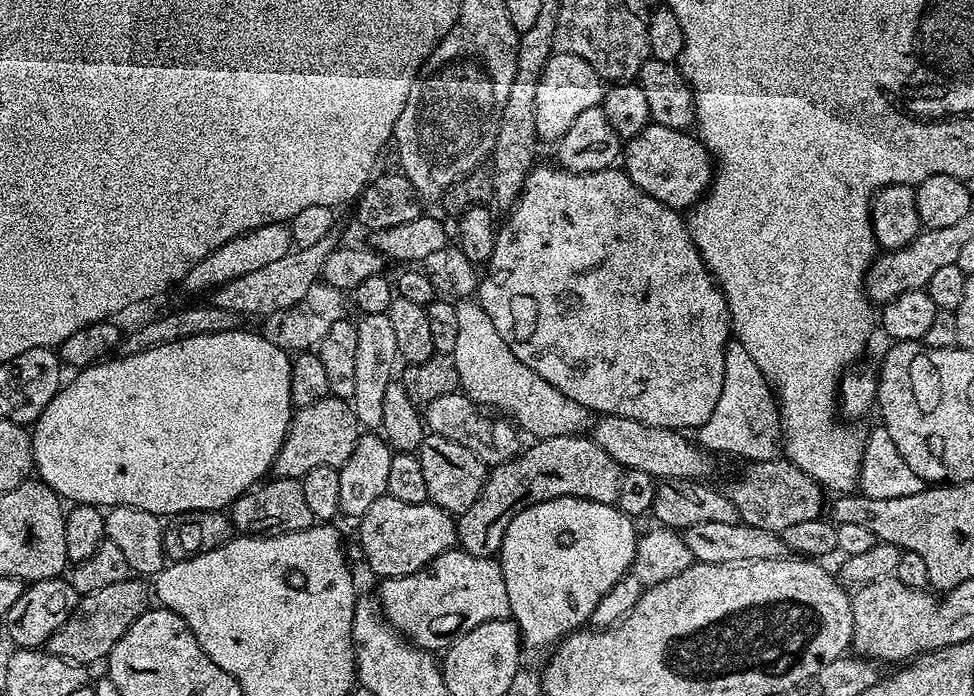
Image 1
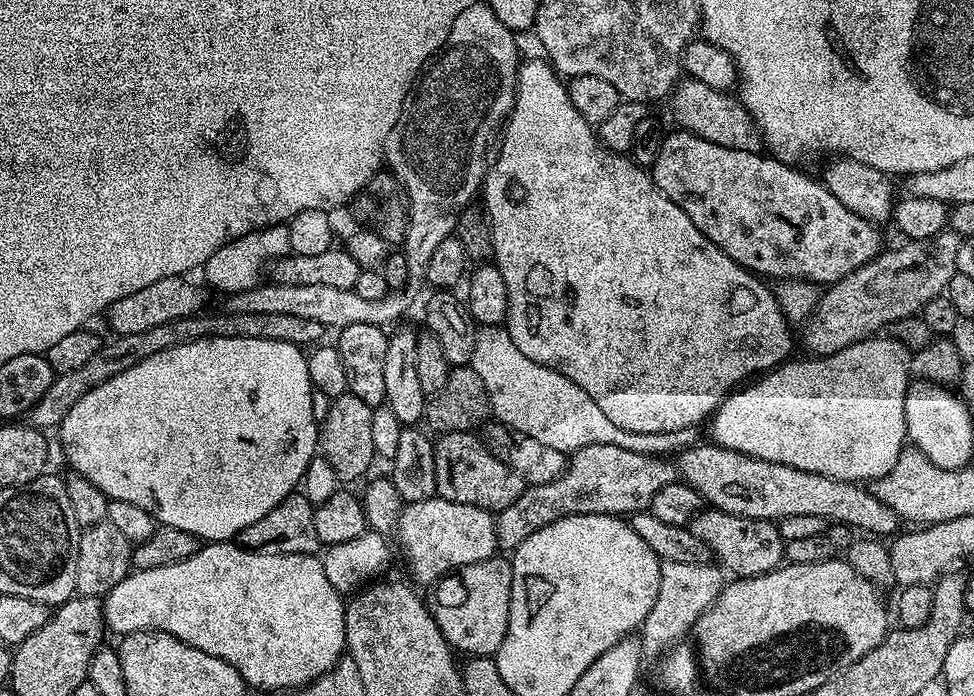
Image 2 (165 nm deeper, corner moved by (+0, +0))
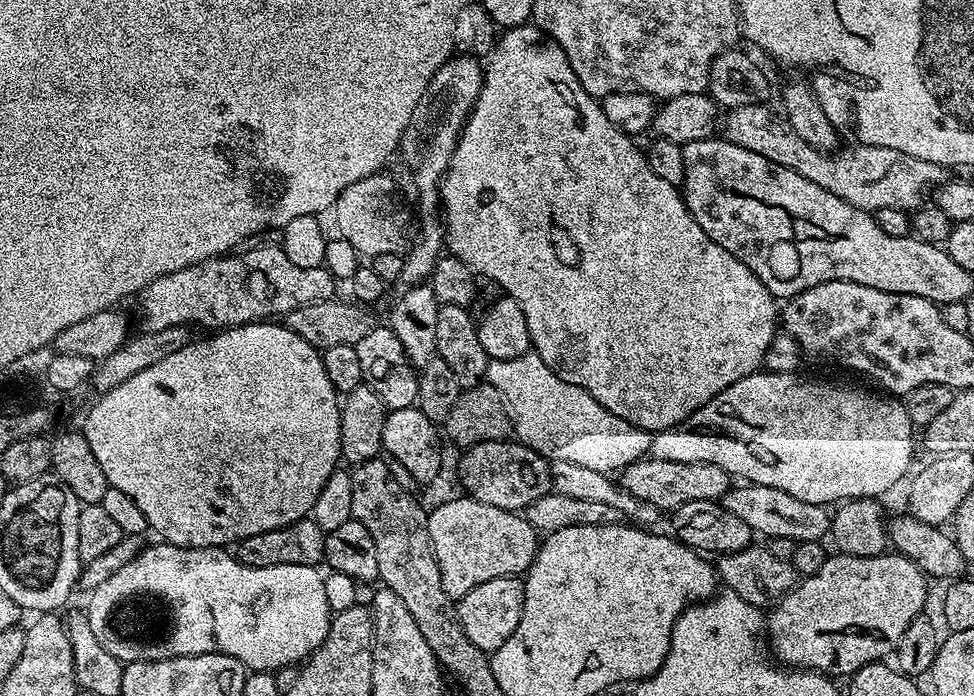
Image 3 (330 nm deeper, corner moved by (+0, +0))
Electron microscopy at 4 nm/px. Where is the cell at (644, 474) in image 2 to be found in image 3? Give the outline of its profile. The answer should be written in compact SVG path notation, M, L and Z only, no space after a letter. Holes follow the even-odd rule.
M651 458L635 460L622 469L618 480L624 489L634 494L634 498L650 502L661 510L675 510L695 500L720 502L730 487L730 477L726 470L722 470L722 466L706 462L662 462Z

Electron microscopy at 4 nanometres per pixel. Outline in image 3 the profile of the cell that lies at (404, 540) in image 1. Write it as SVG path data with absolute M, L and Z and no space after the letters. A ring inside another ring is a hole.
M467 494L461 497L461 500L448 500L428 512L428 533L432 543L432 554L436 557L442 574L442 590L446 590L453 602L459 602L463 596L470 594L474 586L490 582L490 578L520 576L527 573L532 559L536 557L538 547L538 533L523 515L507 512L498 506L486 506Z

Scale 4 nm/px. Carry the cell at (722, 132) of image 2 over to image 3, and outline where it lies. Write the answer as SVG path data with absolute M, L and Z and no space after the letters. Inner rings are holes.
M763 104L727 109L722 116L723 139L729 140L731 144L742 146L742 150L754 150L754 154L762 154L762 158L766 158L778 166L786 166L786 170L794 170L794 174L802 174L802 178L810 178L810 182L822 186L822 190L830 190L830 194L850 202L850 206L858 206L863 212L875 214L878 210L893 208L911 213L927 201L924 200L927 196L929 199L933 190L949 179L950 172L945 165L926 162L922 158L902 154L902 150L890 150L886 146L853 143L852 148L841 147L834 152L819 152L814 150L814 146L810 146L810 142L804 141L796 133L794 126L790 126L788 119L779 111L771 112L770 109L771 107Z

